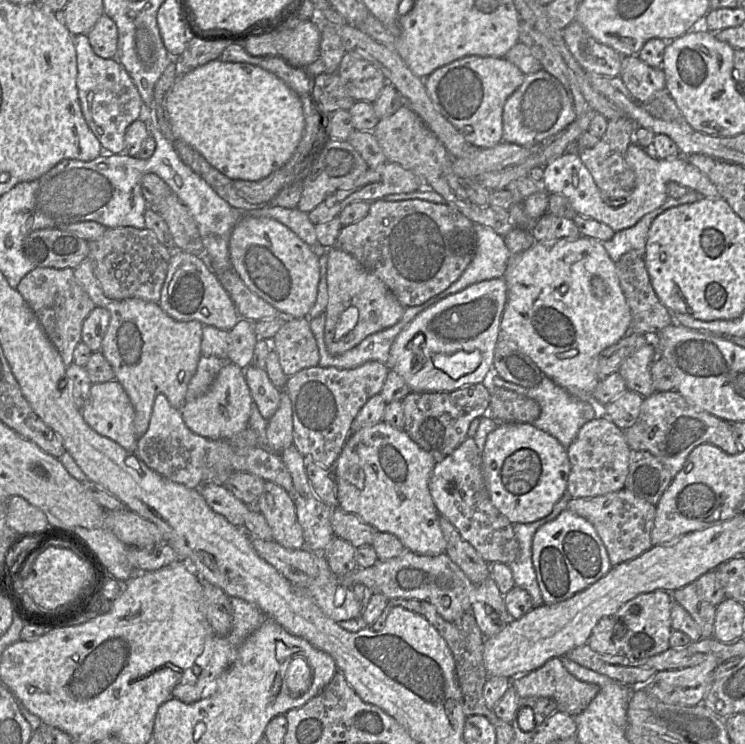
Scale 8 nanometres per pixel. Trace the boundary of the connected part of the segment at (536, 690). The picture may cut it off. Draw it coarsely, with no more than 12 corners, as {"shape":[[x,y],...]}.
{"shape":[[552,658],[511,679],[521,699],[554,699],[557,711],[580,714],[599,692]]}

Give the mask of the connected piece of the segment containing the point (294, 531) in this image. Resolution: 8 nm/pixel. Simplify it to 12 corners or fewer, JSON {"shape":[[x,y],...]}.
{"shape":[[265,481],[255,509],[273,541],[304,548],[295,504],[285,489]]}

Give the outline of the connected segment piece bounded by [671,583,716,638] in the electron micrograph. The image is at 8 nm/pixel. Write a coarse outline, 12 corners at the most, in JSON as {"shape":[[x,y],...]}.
{"shape":[[693,583],[673,591],[673,601],[711,638],[716,607]]}

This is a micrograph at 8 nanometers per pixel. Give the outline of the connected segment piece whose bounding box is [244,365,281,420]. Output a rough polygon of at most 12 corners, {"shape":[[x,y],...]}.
{"shape":[[250,365],[244,376],[254,403],[269,420],[281,390],[265,369]]}

